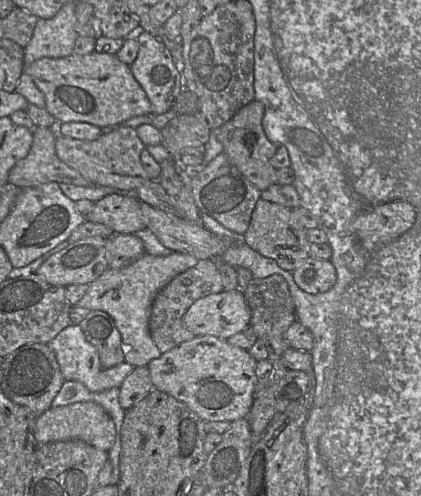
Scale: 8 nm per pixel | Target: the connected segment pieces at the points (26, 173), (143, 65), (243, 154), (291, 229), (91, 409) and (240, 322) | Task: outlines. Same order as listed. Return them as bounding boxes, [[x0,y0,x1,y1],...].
[[9,126,106,188],[130,31,180,114],[213,99,278,191],[243,199,310,272],[35,402,116,452],[183,289,251,339]]

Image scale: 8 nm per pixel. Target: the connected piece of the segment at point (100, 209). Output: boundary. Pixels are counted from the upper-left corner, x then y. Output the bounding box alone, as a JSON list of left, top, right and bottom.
[84,193,146,234]

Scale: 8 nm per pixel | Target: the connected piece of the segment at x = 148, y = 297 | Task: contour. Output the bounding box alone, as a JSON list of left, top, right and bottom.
[76,252,198,367]

